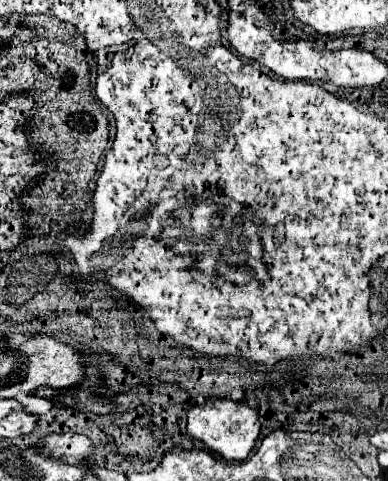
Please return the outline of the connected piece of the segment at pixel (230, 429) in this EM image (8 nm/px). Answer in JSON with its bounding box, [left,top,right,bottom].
[187,398,261,460]

